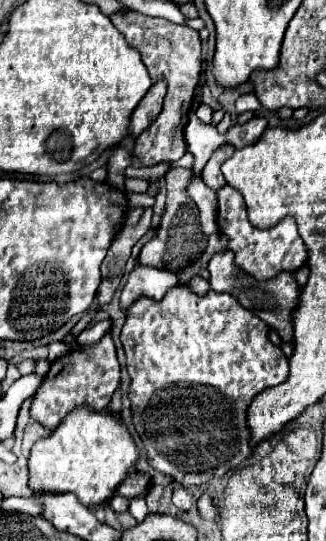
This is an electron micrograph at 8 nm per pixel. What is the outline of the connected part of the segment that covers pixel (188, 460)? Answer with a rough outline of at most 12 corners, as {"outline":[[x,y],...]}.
{"outline":[[232,294],[140,298],[122,346],[148,464],[184,486],[252,456],[288,378]]}

